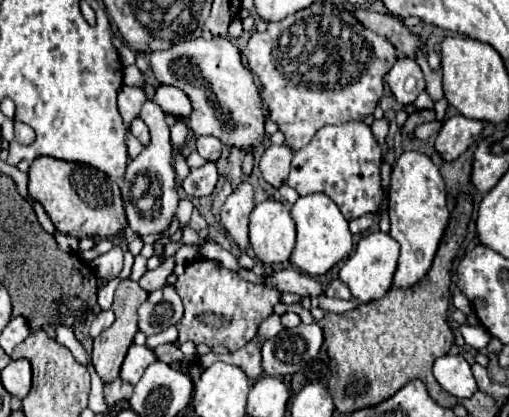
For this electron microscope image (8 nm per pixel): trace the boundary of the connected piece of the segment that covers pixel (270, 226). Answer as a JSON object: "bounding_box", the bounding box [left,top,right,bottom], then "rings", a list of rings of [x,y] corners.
{"bounding_box":[249,200,295,264],"rings":[[[265,200],[251,212],[249,240],[263,264],[285,264],[295,246],[295,222],[279,200]]]}

